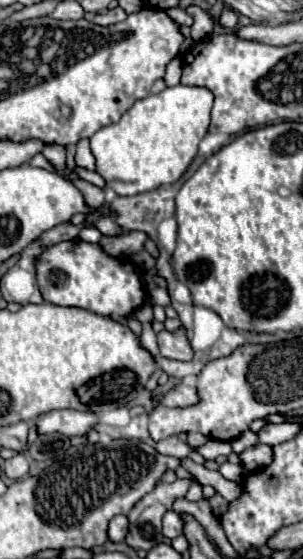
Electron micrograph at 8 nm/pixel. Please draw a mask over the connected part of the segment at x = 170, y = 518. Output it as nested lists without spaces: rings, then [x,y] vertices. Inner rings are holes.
[[[168,511],[164,515],[164,531],[162,531],[168,539],[174,539],[178,535],[182,535],[182,519],[178,517],[176,511]]]

